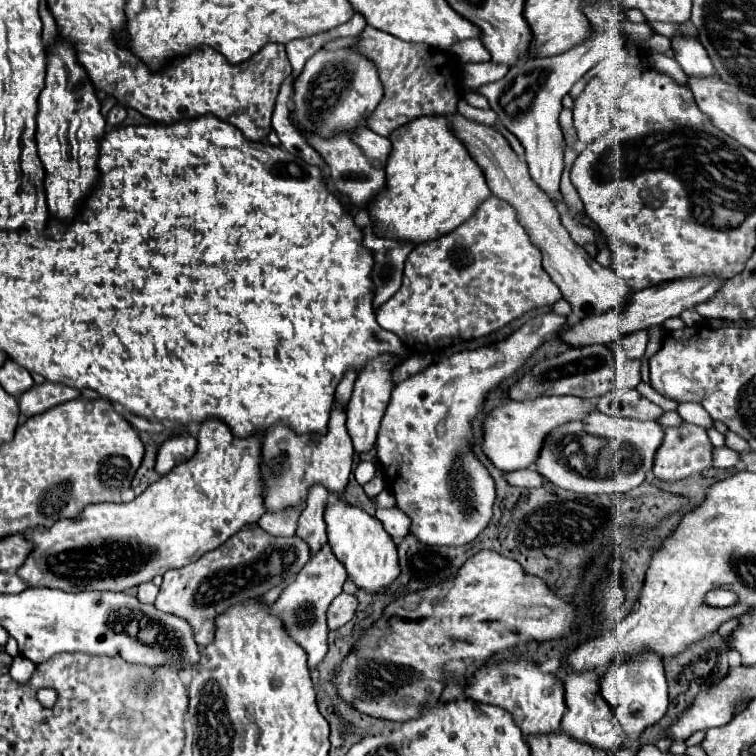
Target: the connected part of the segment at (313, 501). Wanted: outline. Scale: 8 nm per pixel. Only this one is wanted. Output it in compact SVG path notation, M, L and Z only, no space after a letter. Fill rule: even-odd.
M311 489L307 497L307 507L303 509L297 535L309 545L311 555L315 555L327 543L327 525L325 525L325 507L329 503L327 489Z

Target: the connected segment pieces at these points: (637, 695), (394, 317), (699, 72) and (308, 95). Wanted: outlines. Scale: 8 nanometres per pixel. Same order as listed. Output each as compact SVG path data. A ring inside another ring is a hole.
M647 657L647 661L623 661L623 665L613 665L607 677L601 679L601 695L609 703L613 723L625 731L625 735L639 737L649 725L661 721L667 711L667 681L663 675L663 663L659 657Z
M491 195L463 225L435 241L419 243L409 253L401 289L377 311L379 325L387 331L395 331L395 335L399 335L411 351L423 353L489 335L533 309L555 303L557 285L541 267L543 257L539 247L531 243L533 241L525 227L519 223L515 209L507 201Z
M675 37L673 51L677 63L689 77L715 77L713 63L699 41L689 37Z
M321 49L307 61L299 81L295 83L293 121L305 131L315 131L323 137L329 137L335 131L359 127L371 109L375 109L375 105L381 101L381 97L383 87L377 69L367 57L351 49Z

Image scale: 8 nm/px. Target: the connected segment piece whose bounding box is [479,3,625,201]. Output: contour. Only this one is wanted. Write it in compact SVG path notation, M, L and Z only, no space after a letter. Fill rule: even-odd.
M595 3L587 5L585 11L595 29L595 35L589 41L585 41L583 45L575 45L575 49L569 49L563 55L535 57L531 61L525 61L515 69L509 69L509 73L501 81L481 87L483 91L479 89L479 93L487 97L491 109L497 113L499 123L505 129L509 129L525 147L525 161L529 165L531 177L553 201L561 199L559 179L563 173L563 147L565 147L563 131L559 127L559 113L563 109L561 99L569 93L573 83L579 81L589 69L593 69L601 59L625 47L617 15L609 7L605 7L603 3ZM519 79L525 81L525 89L517 89Z

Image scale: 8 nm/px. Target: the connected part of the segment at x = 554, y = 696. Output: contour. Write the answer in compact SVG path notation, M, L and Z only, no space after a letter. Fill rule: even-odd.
M509 659L499 665L479 669L479 673L475 673L475 681L467 685L465 695L469 695L477 703L497 705L509 711L513 715L515 725L523 731L525 739L533 735L557 733L561 729L561 717L567 711L563 687L555 685L551 673L541 673L539 667L535 667L527 659Z

